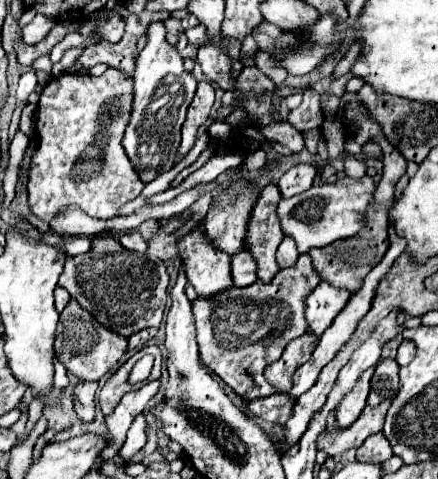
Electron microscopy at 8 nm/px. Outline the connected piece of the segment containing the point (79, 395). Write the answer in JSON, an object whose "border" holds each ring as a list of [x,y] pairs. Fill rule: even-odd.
{"border":[[[80,381],[74,389],[74,409],[82,421],[94,419],[94,393],[98,381]]]}

